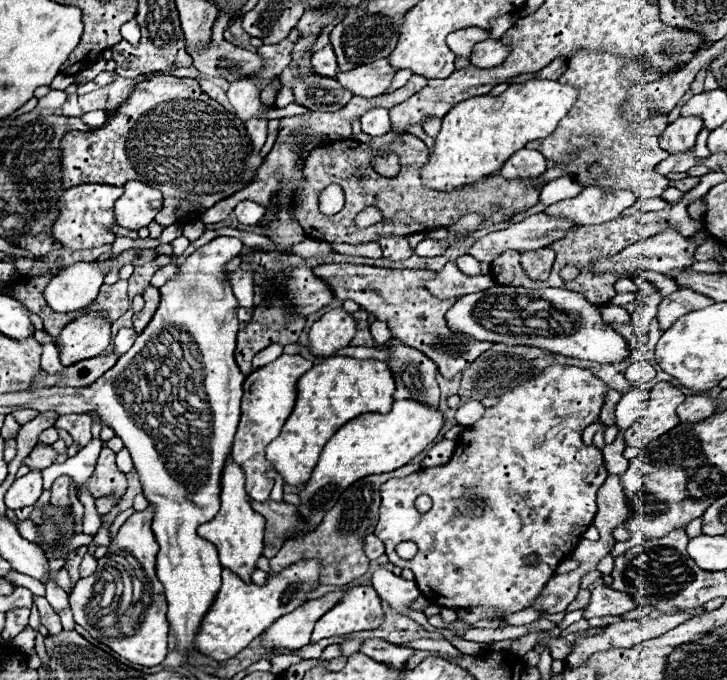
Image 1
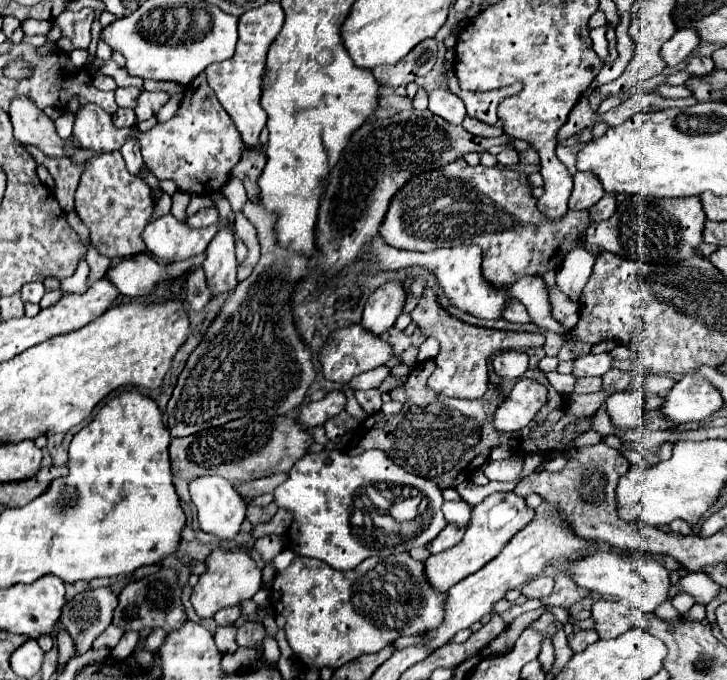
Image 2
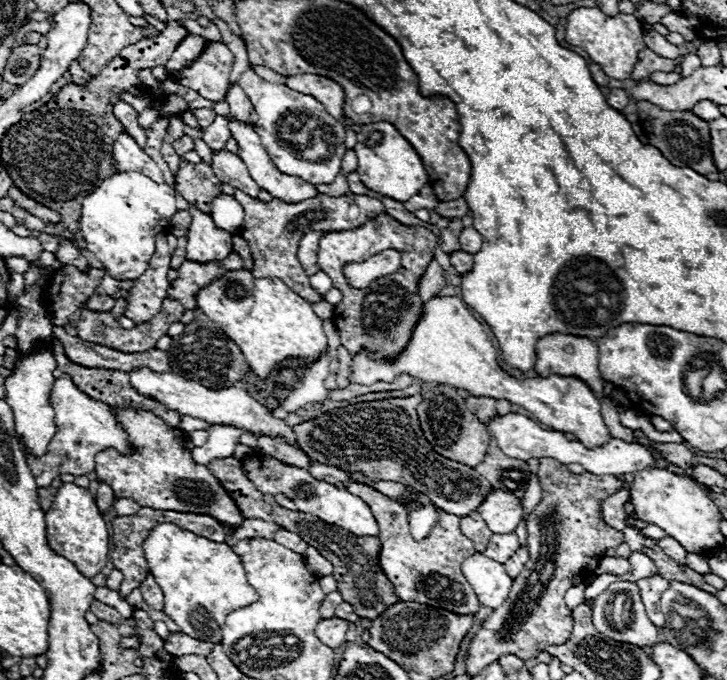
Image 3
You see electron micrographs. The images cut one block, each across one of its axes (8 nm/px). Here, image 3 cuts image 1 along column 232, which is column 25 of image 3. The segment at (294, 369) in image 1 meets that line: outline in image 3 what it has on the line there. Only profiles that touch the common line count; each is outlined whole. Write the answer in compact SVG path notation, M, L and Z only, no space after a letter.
M62 374L60 378L54 380L54 386L50 390L50 404L56 412L54 424L56 424L56 434L48 444L48 452L44 456L34 456L28 452L24 446L24 440L20 438L24 458L32 470L34 482L38 488L50 486L54 478L60 474L74 474L82 476L94 470L94 456L106 448L114 448L120 454L134 454L134 446L128 440L128 432L118 424L112 408L106 402L94 400L88 394L84 394L68 374Z

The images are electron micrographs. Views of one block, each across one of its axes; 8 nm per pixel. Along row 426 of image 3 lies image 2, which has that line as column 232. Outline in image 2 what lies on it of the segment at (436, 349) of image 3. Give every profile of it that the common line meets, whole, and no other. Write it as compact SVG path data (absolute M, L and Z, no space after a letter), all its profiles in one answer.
M216 548L206 560L206 568L208 572L200 576L190 596L194 612L200 618L214 618L218 610L228 608L228 606L238 606L242 600L252 598L262 587L262 572L256 568L246 548L232 548L232 550Z

